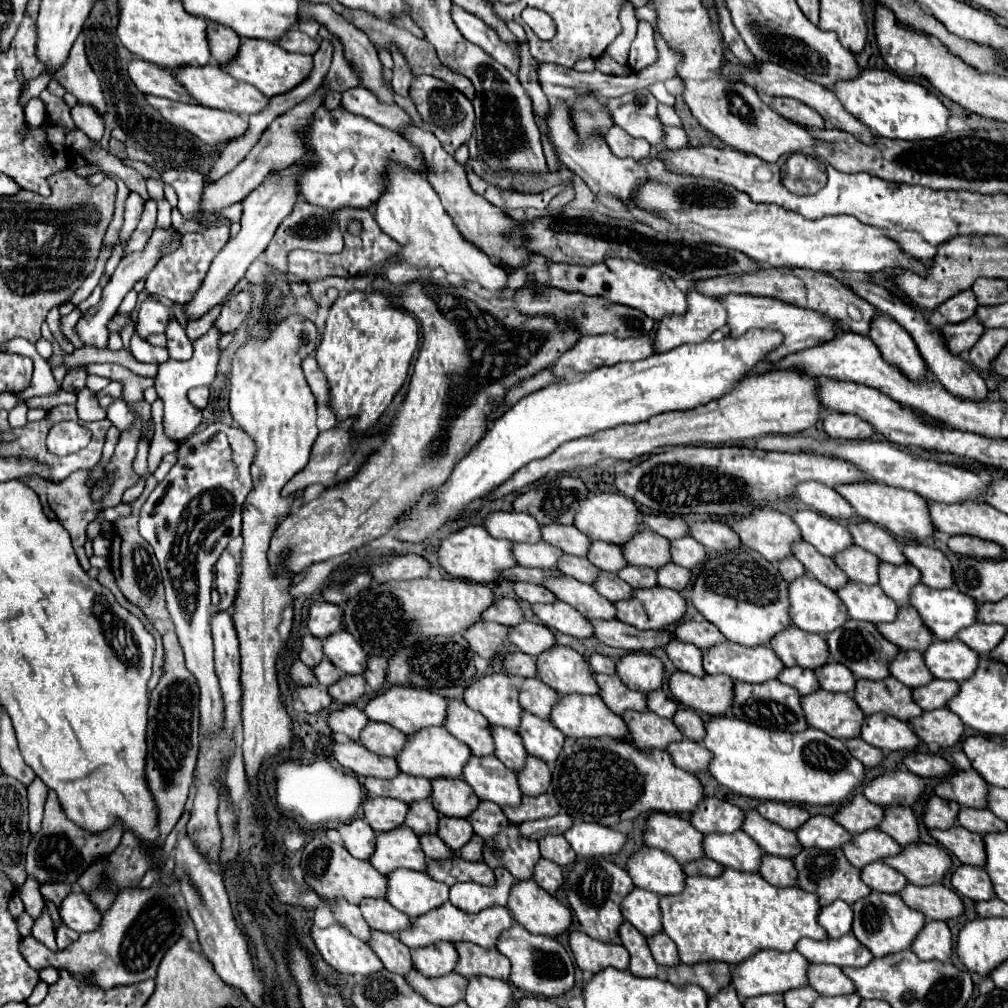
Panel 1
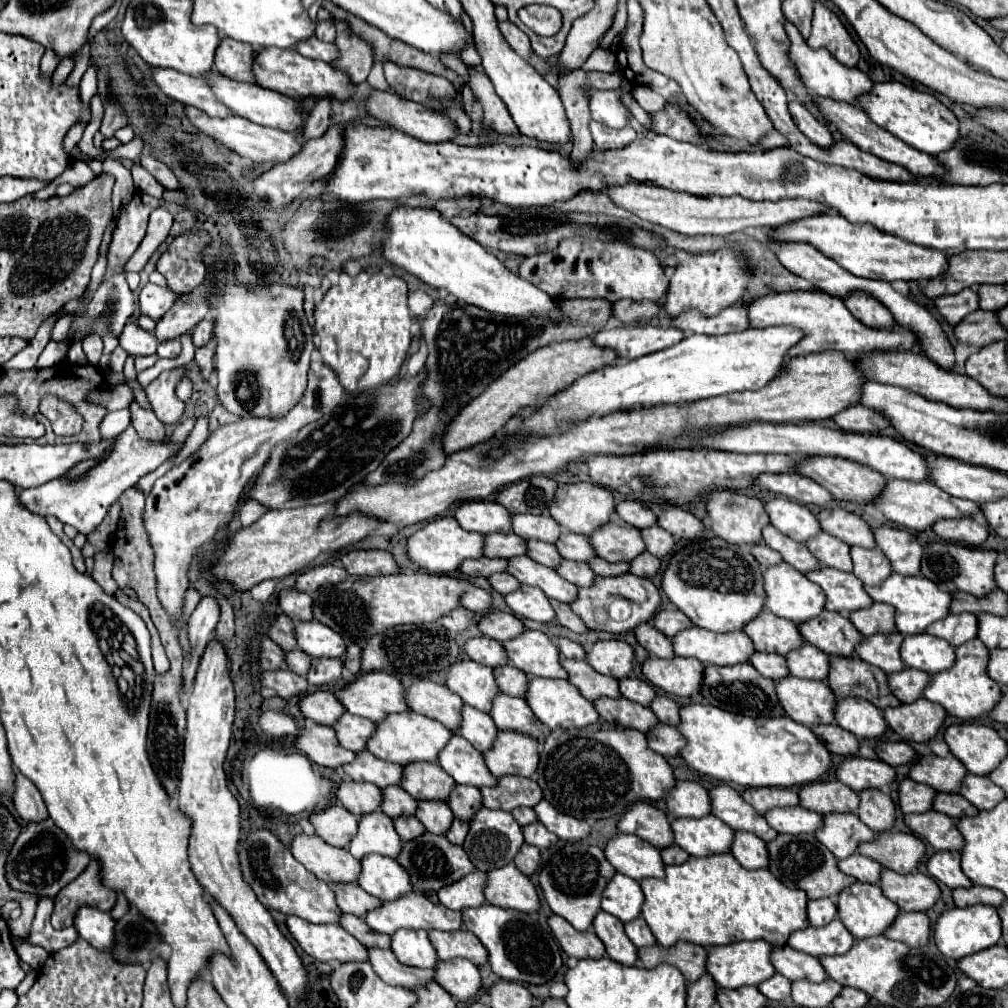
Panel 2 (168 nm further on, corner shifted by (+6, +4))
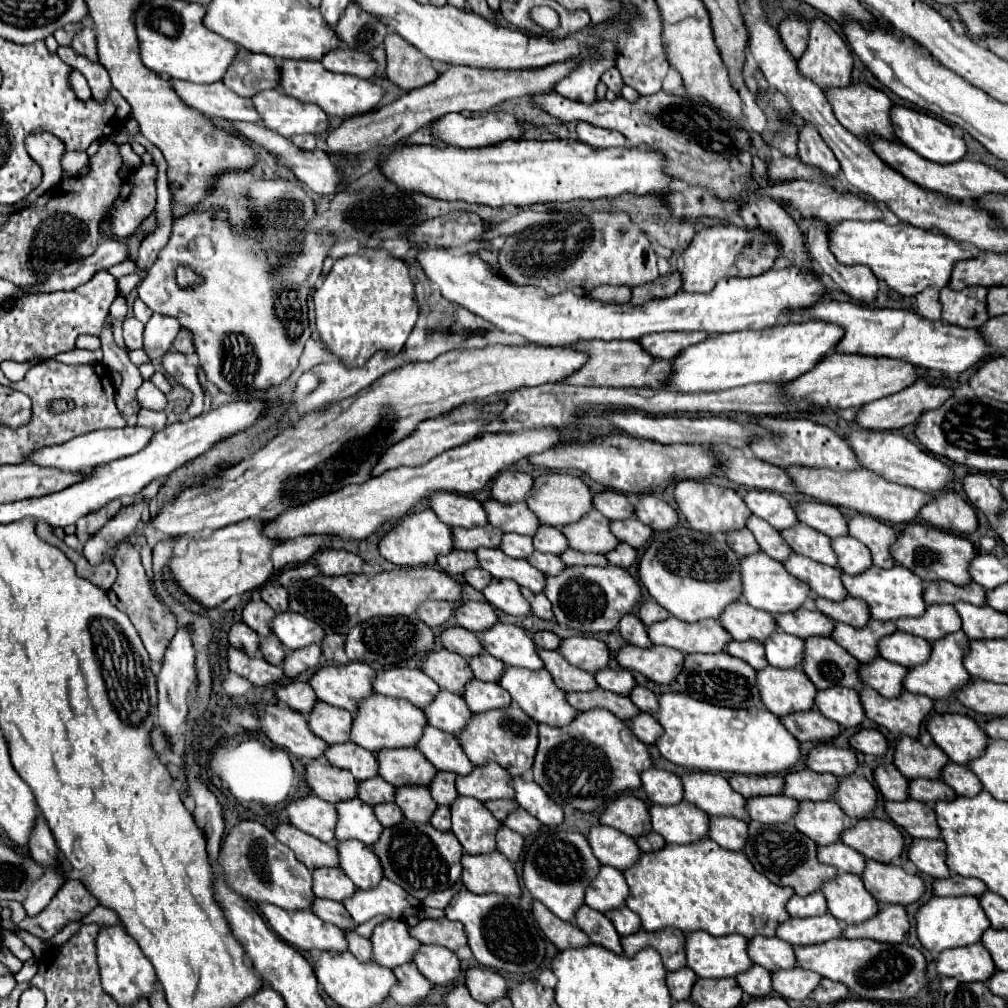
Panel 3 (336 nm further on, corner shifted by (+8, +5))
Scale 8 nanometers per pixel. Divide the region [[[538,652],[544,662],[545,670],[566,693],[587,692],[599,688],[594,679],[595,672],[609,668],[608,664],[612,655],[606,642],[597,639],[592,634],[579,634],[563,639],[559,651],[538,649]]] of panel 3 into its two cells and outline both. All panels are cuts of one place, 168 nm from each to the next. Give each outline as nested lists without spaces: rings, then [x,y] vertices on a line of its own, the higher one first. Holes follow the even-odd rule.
[[[579,634],[563,639],[559,651],[569,664],[591,673],[609,668],[612,655],[606,642],[592,634]]]
[[[538,649],[538,652],[545,670],[564,692],[587,692],[599,688],[594,679],[595,673],[586,672],[569,664],[560,651]]]

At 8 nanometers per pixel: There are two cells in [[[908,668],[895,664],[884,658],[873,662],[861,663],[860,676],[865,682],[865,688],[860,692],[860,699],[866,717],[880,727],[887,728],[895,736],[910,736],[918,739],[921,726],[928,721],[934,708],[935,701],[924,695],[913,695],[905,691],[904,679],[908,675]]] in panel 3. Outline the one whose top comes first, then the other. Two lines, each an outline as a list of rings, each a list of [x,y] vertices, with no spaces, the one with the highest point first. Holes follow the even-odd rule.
[[[884,658],[861,663],[860,676],[867,687],[879,692],[884,698],[896,698],[905,692],[904,679],[908,668]]]
[[[865,686],[860,699],[866,717],[895,736],[918,739],[921,726],[928,721],[935,701],[924,695],[902,692],[896,698],[884,698],[876,690]]]

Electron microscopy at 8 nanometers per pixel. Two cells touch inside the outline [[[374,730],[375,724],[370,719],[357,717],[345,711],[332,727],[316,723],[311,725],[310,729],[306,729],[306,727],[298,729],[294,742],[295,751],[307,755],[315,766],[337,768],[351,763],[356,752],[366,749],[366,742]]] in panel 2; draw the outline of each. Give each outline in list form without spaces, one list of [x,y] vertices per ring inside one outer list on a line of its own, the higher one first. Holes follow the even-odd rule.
[[[348,711],[335,721],[332,729],[340,745],[354,754],[366,749],[366,742],[375,730],[375,724],[370,719],[351,715]]]
[[[316,723],[310,729],[302,727],[295,735],[295,751],[307,755],[315,766],[337,768],[354,760],[353,751],[344,749],[332,727]]]

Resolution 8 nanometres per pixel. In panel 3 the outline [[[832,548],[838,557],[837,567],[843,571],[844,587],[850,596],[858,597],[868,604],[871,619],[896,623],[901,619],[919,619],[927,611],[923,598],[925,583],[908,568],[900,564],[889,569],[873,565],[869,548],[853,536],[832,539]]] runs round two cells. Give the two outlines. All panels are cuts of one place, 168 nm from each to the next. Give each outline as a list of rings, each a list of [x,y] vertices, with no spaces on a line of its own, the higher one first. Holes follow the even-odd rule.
[[[853,536],[832,539],[832,548],[838,557],[837,567],[849,576],[862,574],[873,565],[869,548]]]
[[[900,564],[889,569],[872,565],[856,576],[842,573],[842,581],[850,596],[858,597],[868,604],[873,620],[896,623],[901,619],[919,619],[919,616],[923,616],[927,611],[923,598],[925,583],[914,572]]]

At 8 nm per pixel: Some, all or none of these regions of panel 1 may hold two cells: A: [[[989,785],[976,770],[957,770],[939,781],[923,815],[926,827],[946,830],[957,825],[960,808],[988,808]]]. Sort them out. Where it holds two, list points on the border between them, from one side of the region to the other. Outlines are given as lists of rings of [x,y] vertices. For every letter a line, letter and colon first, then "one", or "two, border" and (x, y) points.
A: two, border (935, 795), (947, 800), (953, 800), (960, 807)

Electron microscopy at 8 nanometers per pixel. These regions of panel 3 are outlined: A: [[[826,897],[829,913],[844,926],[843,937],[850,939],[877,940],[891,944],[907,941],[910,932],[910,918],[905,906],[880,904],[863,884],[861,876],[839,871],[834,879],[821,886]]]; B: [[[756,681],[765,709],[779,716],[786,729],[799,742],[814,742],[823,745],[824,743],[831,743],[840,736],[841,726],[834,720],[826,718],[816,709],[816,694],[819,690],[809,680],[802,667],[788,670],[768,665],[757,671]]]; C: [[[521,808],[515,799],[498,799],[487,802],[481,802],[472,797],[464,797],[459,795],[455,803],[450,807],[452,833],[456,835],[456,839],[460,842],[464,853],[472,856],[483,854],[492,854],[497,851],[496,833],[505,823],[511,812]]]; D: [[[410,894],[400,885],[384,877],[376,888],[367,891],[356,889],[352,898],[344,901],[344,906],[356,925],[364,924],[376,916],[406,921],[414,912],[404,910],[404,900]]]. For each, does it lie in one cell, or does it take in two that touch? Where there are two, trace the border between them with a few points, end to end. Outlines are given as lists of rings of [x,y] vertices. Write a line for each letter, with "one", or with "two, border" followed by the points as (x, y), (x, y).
A: two, border (880, 904), (873, 918), (851, 926), (848, 924), (844, 926)
B: two, border (815, 708), (805, 712), (794, 711), (791, 714), (780, 717)
C: two, border (483, 802), (489, 811), (503, 823)
D: one

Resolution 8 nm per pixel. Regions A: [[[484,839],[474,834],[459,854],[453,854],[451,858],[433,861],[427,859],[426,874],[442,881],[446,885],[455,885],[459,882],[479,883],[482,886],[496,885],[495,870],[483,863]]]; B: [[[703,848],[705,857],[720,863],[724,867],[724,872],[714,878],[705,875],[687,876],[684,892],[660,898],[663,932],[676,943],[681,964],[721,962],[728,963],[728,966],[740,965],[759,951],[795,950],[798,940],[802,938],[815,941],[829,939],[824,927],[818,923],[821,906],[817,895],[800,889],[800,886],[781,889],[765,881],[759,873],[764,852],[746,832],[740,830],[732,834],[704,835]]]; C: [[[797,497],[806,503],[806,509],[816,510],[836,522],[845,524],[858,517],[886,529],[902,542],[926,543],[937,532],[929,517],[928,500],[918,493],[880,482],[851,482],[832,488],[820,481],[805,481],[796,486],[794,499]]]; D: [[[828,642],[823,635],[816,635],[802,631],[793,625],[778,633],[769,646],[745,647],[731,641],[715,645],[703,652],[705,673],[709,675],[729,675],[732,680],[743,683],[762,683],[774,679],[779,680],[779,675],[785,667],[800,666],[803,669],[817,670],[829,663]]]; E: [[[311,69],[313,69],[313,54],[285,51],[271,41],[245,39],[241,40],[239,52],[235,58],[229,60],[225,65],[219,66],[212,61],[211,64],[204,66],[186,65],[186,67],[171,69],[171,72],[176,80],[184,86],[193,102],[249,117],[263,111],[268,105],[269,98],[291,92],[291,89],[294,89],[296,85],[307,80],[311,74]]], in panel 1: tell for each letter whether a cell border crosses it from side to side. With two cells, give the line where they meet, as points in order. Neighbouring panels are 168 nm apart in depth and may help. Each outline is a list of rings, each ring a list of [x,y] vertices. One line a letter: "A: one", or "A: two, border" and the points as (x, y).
A: two, border (459, 853), (465, 860), (482, 862)
B: two, border (724, 868), (731, 867), (736, 870), (758, 873)
C: two, border (836, 488), (835, 490), (853, 508), (856, 516)
D: two, border (769, 645), (777, 656), (785, 666)
E: two, border (221, 66), (232, 77), (255, 86), (268, 98)

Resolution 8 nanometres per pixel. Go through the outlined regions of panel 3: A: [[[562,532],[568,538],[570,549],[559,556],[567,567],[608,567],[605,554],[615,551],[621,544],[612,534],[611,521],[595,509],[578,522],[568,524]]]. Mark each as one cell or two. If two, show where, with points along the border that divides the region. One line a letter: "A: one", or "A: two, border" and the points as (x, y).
A: two, border (570, 549), (586, 553), (602, 553), (604, 555)

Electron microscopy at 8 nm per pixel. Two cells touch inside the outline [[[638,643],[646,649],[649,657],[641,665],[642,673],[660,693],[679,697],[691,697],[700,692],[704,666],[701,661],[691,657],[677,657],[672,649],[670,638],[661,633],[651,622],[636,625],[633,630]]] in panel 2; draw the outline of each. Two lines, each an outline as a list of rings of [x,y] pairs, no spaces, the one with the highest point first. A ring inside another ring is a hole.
[[[651,622],[636,625],[633,633],[649,656],[660,657],[660,659],[673,659],[675,657],[670,638],[658,631]]]
[[[649,656],[641,665],[642,673],[660,693],[679,697],[691,697],[700,692],[704,666],[691,657],[660,659]]]

